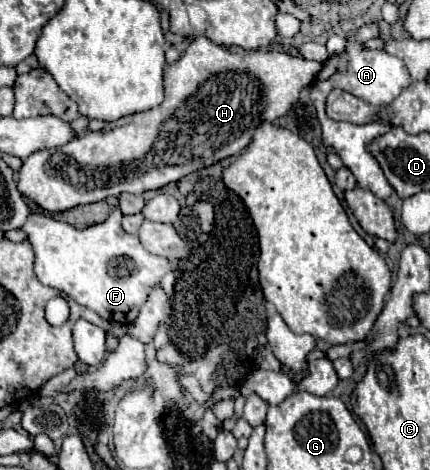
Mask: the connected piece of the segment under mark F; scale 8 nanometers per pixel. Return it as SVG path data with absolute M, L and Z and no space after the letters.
M116 207L102 224L78 230L66 222L32 212L22 230L34 248L36 276L42 284L62 290L104 320L130 324L138 318L150 288L170 270L170 262L146 252L136 234L122 230L120 220L122 212Z

